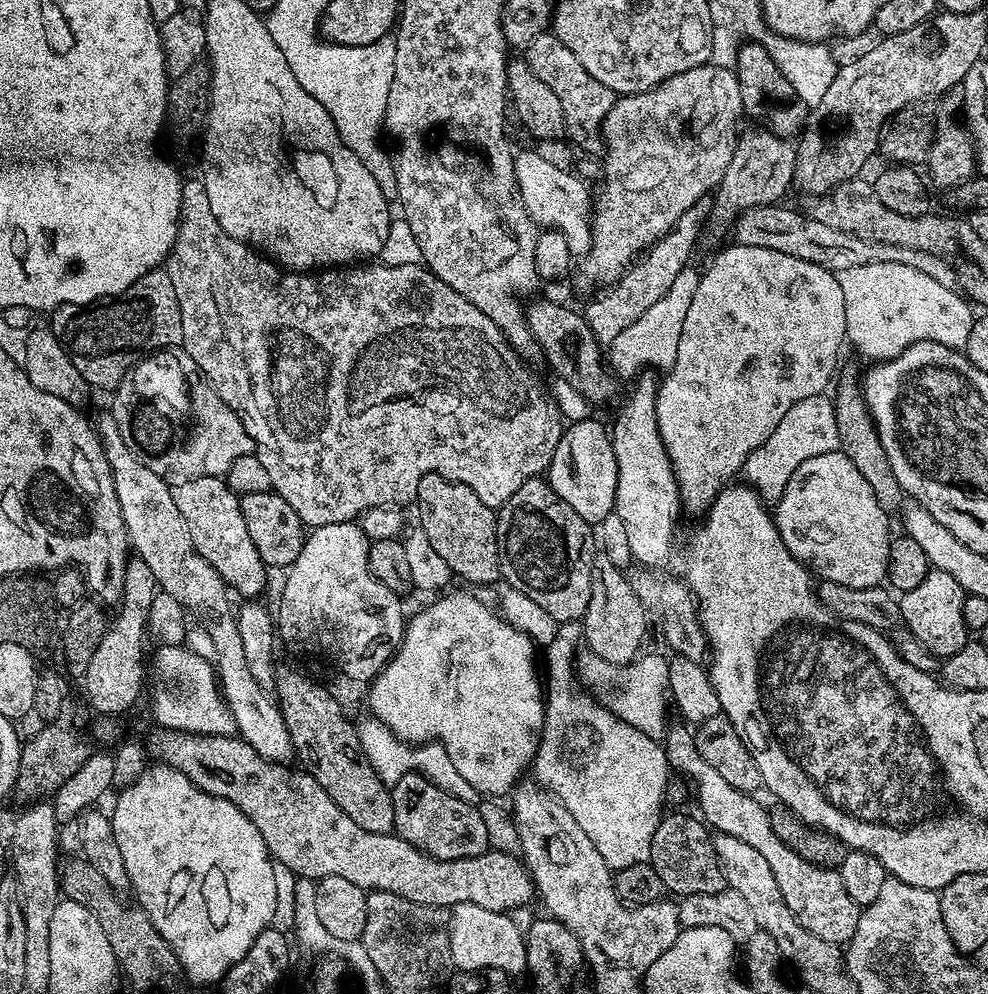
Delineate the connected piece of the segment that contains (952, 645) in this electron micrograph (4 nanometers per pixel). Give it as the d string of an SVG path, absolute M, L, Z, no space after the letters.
M928 571L926 578L922 578L922 586L917 586L915 590L899 597L903 627L909 628L914 638L918 638L918 642L922 642L922 646L926 646L926 650L933 652L937 658L958 654L958 650L970 643L970 633L962 618L962 602L965 595L962 586L958 586L958 582L950 578L950 574Z

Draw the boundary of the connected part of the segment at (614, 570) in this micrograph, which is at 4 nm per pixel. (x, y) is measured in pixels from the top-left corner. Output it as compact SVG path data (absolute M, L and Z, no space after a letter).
M597 555L592 561L592 593L590 594L590 606L586 606L586 614L583 623L583 643L587 651L593 652L599 658L616 665L633 663L641 655L640 647L644 644L644 624L646 625L646 613L644 607L638 602L638 596L632 591L625 569L617 561L611 560L606 555Z

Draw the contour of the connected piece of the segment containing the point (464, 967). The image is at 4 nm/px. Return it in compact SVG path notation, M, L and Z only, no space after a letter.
M474 902L456 904L448 913L451 967L458 972L523 973L527 966L525 933L509 913L485 910Z

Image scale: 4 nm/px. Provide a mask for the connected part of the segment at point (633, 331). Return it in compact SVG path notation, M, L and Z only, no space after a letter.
M685 266L678 278L674 278L674 286L670 286L670 290L666 290L666 294L662 294L662 298L658 298L650 310L646 310L646 314L641 314L633 325L626 326L614 338L614 342L608 346L606 358L609 369L617 377L633 379L645 370L670 370L674 366L674 358L678 358L678 342L682 339L682 325L686 322L686 313L690 310L694 290L698 290L700 278L699 271Z

